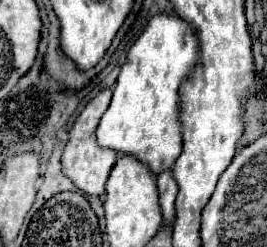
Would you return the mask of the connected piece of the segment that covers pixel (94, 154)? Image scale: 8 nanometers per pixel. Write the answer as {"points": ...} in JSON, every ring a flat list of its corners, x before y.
{"points":[[103,89,95,99,91,99,91,103,83,109,83,113,73,123,73,127,69,131,69,141,67,141,63,157,61,157,65,177,69,177,77,185,77,189,81,189,83,193,87,193,91,197,101,197,105,193,105,181,117,159,115,151,103,151,95,139,97,123,99,123,101,115,105,113,105,109,109,107,109,103,111,103,111,89]]}

